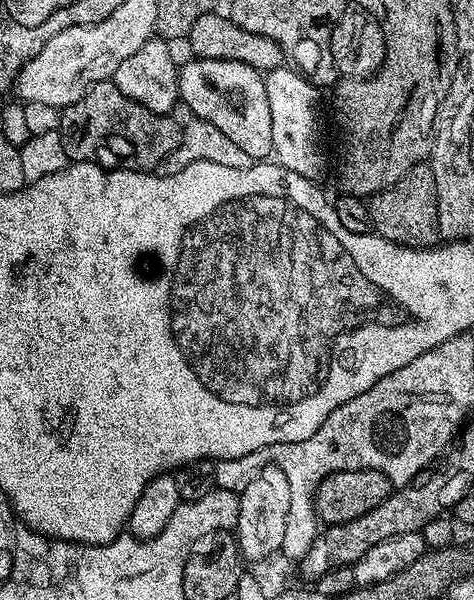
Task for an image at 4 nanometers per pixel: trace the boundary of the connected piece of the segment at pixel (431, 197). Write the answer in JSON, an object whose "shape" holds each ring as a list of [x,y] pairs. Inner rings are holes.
{"shape":[[[424,162],[413,166],[399,181],[393,182],[387,189],[381,190],[378,195],[371,196],[367,209],[374,235],[384,236],[389,242],[403,244],[407,248],[429,248],[440,239],[437,182],[433,182],[433,170],[430,163]]]}

